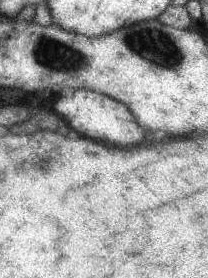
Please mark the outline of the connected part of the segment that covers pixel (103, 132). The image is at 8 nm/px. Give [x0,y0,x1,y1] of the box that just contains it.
[54,88,144,147]

